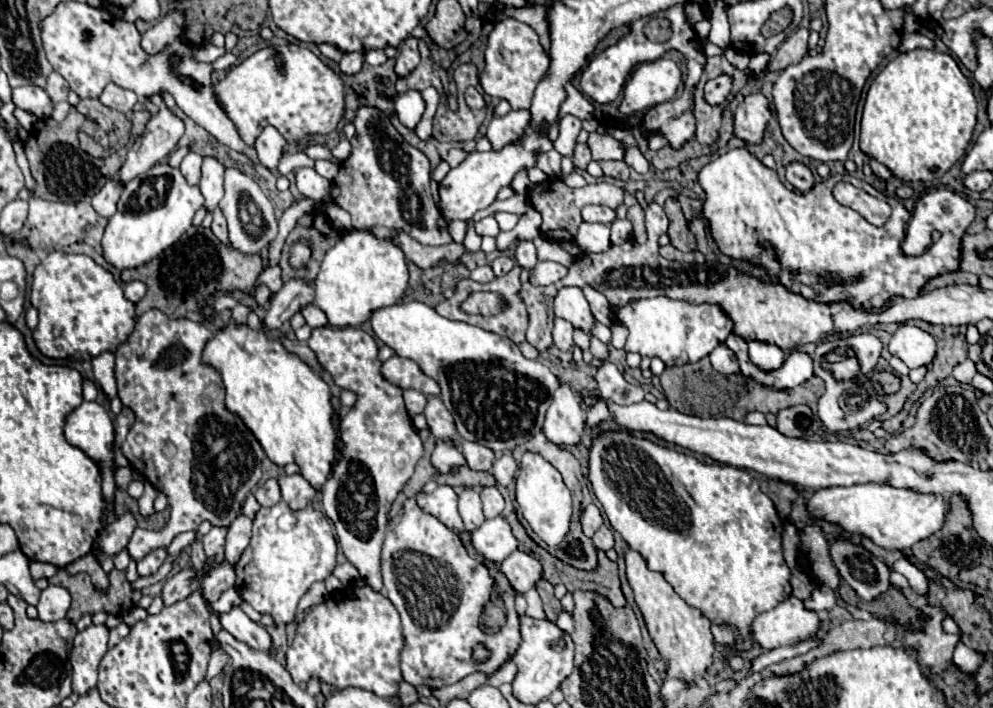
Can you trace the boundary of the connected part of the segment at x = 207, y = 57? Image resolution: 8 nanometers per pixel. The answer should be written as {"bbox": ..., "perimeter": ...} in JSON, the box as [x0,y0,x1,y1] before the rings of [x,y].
{"bbox":[194,44,226,62],"perimeter":[[[204,44],[204,46],[200,46],[200,48],[194,50],[194,58],[196,58],[198,62],[214,62],[214,60],[220,58],[224,52],[226,52],[224,48],[218,48],[218,46],[214,46],[214,44]]]}

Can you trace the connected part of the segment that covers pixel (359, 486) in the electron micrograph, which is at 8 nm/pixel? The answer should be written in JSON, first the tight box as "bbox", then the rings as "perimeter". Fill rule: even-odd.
{"bbox":[308,328,422,592],"perimeter":[[[312,328],[308,346],[316,352],[324,370],[332,374],[334,382],[358,396],[350,414],[340,422],[342,450],[332,476],[324,484],[322,504],[334,524],[334,534],[346,560],[356,566],[366,584],[380,592],[380,550],[386,536],[388,512],[398,492],[414,474],[414,466],[422,456],[422,440],[406,412],[402,390],[380,374],[382,362],[378,360],[378,348],[370,334],[362,328]],[[400,454],[404,460],[398,458]]]}

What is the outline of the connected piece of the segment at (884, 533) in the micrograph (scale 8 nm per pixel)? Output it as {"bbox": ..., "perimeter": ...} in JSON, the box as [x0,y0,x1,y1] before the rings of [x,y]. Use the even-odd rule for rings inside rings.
{"bbox":[808,484,948,550],"perimeter":[[[860,484],[850,488],[822,488],[808,500],[808,512],[814,520],[838,524],[850,534],[870,538],[884,550],[908,550],[918,540],[934,534],[944,524],[948,510],[946,498],[936,494],[916,494],[912,490],[892,488],[888,484]]]}

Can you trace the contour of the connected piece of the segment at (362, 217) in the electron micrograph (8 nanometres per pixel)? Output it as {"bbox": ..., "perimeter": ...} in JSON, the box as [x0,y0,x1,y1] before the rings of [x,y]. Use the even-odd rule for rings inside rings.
{"bbox":[330,106,452,246],"perimeter":[[[360,106],[354,126],[356,126],[356,136],[350,140],[352,154],[348,160],[344,160],[340,164],[340,172],[334,178],[332,192],[330,192],[332,202],[350,212],[354,230],[370,230],[370,228],[386,226],[386,228],[394,228],[394,230],[402,230],[402,232],[410,234],[420,244],[430,244],[430,246],[450,244],[452,238],[448,234],[446,222],[444,222],[442,214],[438,212],[432,192],[430,192],[430,162],[428,162],[428,158],[418,148],[404,142],[400,132],[396,128],[392,128],[388,116],[376,108]]]}

